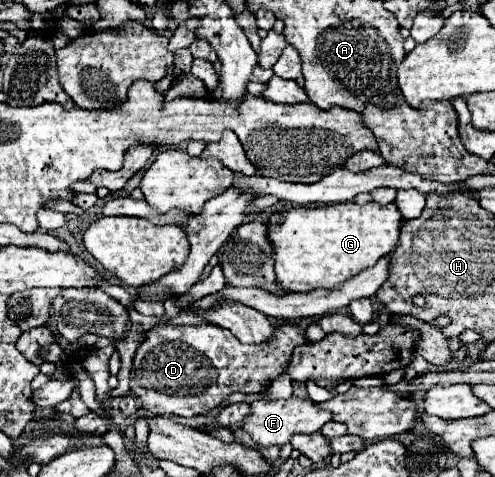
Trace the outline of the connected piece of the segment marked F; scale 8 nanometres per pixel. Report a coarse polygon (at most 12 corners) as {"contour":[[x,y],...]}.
{"contour":[[311,398],[257,400],[243,430],[261,448],[331,420]]}

